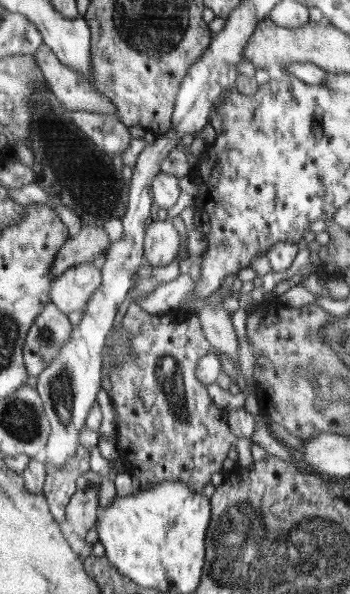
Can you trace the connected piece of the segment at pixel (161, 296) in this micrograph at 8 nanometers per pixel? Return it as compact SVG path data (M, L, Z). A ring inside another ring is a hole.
M181 273L177 278L157 285L155 291L143 295L137 304L150 315L163 315L169 310L179 310L187 291L192 290L194 284L189 273Z

